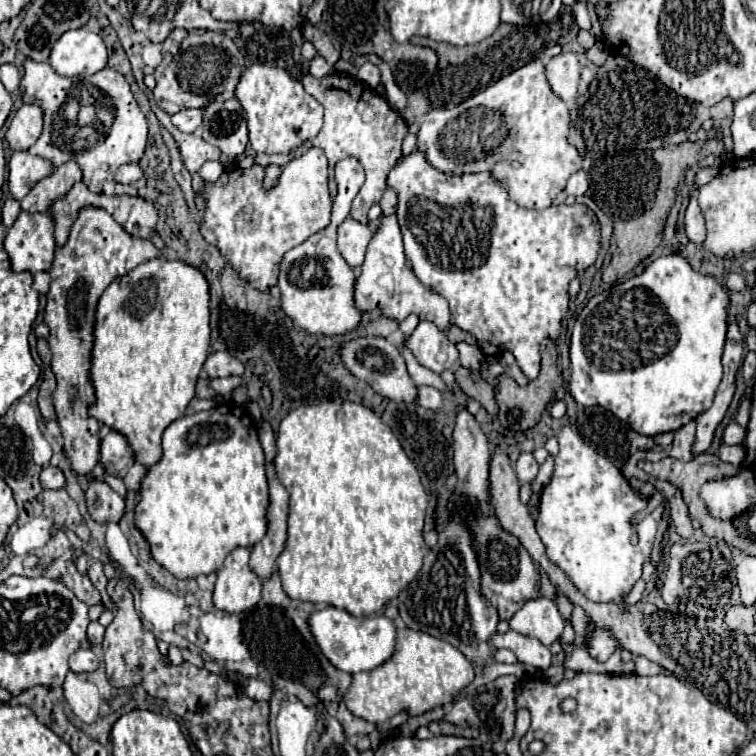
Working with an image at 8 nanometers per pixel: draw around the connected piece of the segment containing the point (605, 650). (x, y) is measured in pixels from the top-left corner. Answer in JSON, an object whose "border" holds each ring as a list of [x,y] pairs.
{"border":[[[588,620],[586,628],[586,650],[598,662],[606,662],[616,650],[620,650],[624,662],[632,659],[631,653],[620,646],[618,638],[608,628],[598,628],[592,620]]]}

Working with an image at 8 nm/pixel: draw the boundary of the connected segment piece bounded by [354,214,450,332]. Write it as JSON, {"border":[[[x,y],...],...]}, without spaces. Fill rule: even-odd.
{"border":[[[396,214],[382,218],[382,224],[372,238],[366,260],[360,266],[360,276],[356,278],[354,286],[354,304],[364,314],[378,314],[402,322],[408,314],[416,314],[420,320],[430,320],[438,326],[438,330],[446,332],[450,328],[450,308],[442,296],[430,292],[406,264],[404,248],[402,248],[402,234],[398,228]]]}

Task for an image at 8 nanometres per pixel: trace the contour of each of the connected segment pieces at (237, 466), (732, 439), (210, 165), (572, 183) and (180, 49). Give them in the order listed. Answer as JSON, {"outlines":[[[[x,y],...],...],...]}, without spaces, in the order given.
{"outlines":[[[[218,404],[208,412],[182,416],[162,434],[162,456],[148,468],[140,502],[134,508],[134,524],[150,544],[152,558],[176,578],[196,578],[218,572],[234,548],[252,548],[266,534],[268,484],[264,476],[264,452],[256,426],[236,404]]],[[[730,422],[724,430],[724,442],[726,444],[742,444],[744,436],[746,436],[746,430],[736,422]]],[[[206,162],[202,168],[200,168],[200,176],[202,176],[202,180],[204,182],[208,182],[208,184],[214,184],[218,178],[220,178],[220,174],[224,172],[224,166],[220,164],[220,162]]],[[[584,170],[574,172],[574,174],[570,176],[570,180],[568,180],[568,184],[566,184],[564,190],[566,190],[568,196],[574,196],[574,198],[584,196],[584,192],[588,190],[588,176],[586,176],[586,172],[584,172]]],[[[174,28],[162,44],[162,62],[154,70],[154,100],[162,110],[174,114],[182,108],[206,108],[220,92],[228,88],[228,98],[244,74],[244,56],[238,46],[222,32],[186,32]]]]}

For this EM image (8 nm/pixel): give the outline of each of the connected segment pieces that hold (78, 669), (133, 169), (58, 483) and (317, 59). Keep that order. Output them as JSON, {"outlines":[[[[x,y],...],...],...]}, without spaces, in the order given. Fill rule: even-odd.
{"outlines":[[[[80,648],[76,650],[72,656],[70,656],[70,670],[76,672],[76,674],[82,674],[82,672],[92,672],[100,666],[100,660],[98,656],[90,650],[90,648]]],[[[124,164],[118,174],[116,174],[116,182],[122,182],[122,184],[132,184],[136,182],[138,178],[142,178],[142,168],[138,164]]],[[[46,466],[40,474],[40,482],[44,488],[50,488],[50,490],[58,490],[58,488],[64,488],[66,480],[64,480],[64,474],[60,468],[54,468],[54,466]]],[[[314,56],[312,60],[310,60],[310,74],[312,76],[316,76],[316,78],[322,78],[322,76],[326,76],[326,74],[330,74],[332,72],[332,66],[328,66],[324,60],[322,60],[322,56]]]]}

